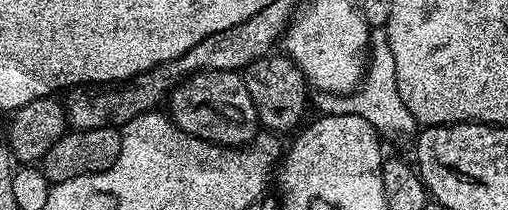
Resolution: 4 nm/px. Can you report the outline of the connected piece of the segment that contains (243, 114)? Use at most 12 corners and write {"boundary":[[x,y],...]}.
{"boundary":[[201,70],[170,93],[184,132],[241,148],[260,133],[245,77]]}

